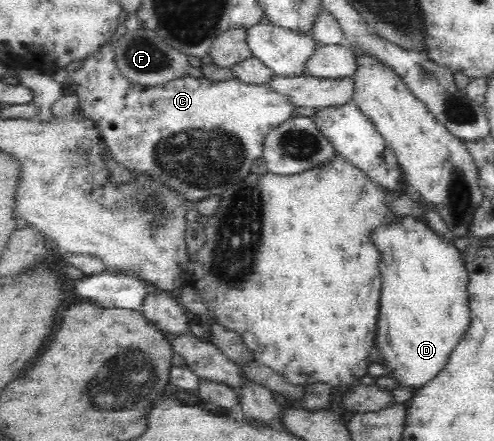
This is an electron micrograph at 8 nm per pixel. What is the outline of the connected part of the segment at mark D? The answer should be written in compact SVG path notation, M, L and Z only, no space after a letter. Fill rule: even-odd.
M393 216L391 220L383 220L383 224L376 225L372 229L371 243L375 245L375 248L379 251L380 261L380 275L382 278L383 286L381 290L381 308L379 308L379 350L378 354L383 358L383 365L389 368L390 376L399 383L399 387L415 387L415 389L421 389L427 382L435 379L437 373L444 368L443 364L447 362L447 358L453 348L461 338L463 338L464 332L467 330L469 320L469 303L467 300L467 284L468 284L468 272L466 269L466 263L462 259L462 253L453 245L453 240L446 236L439 236L432 232L427 227L427 222L423 220L417 220L413 216Z

